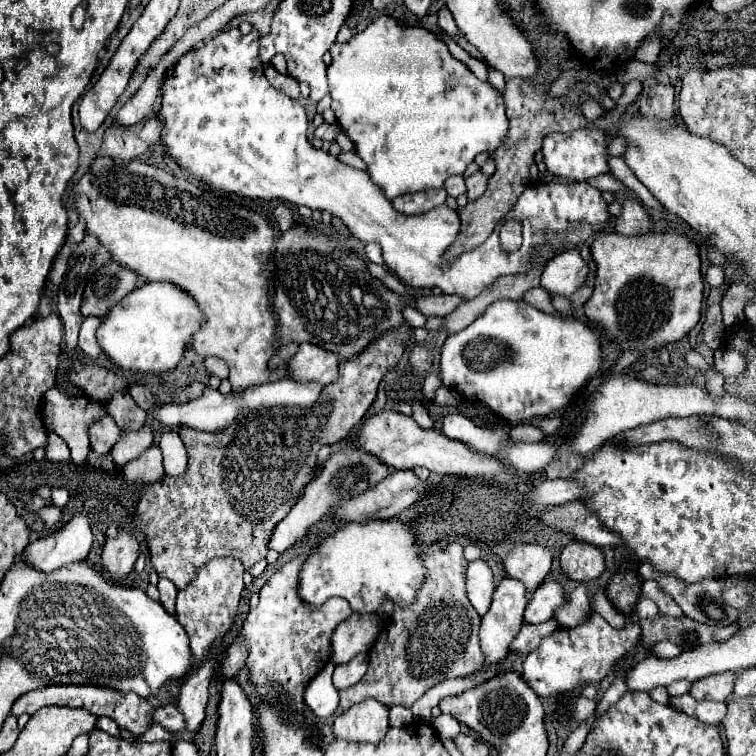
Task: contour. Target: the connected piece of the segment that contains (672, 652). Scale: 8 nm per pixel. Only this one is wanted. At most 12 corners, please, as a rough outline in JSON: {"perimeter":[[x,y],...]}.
{"perimeter":[[662,640],[652,650],[660,656],[678,656],[680,646]]}

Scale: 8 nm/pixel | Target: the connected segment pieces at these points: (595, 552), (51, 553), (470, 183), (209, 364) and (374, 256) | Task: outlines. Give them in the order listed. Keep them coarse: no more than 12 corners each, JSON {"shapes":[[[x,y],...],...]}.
{"shapes":[[[570,542],[560,556],[568,578],[586,582],[604,570],[600,548]],[[76,514],[62,530],[30,542],[20,560],[54,572],[86,560],[90,526]],[[482,172],[466,178],[468,202],[480,198],[488,176]],[[206,358],[212,376],[228,378],[228,364],[220,358]],[[378,243],[366,244],[366,258],[372,263],[384,264]]]}

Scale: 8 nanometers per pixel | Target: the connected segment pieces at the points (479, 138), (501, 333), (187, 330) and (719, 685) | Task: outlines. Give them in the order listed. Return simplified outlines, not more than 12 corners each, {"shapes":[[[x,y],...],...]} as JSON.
{"shapes":[[[378,16],[330,48],[338,124],[386,198],[504,144],[502,94]],[[494,302],[440,350],[442,384],[510,426],[600,372],[598,332]],[[146,282],[108,310],[96,340],[118,368],[178,366],[196,302]],[[736,672],[706,676],[690,688],[696,700],[726,702]]]}

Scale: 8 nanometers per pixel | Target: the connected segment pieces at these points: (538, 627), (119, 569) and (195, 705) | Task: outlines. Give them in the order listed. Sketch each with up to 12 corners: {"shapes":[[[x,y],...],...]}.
{"shapes":[[[556,620],[526,624],[510,650],[530,654],[540,640],[558,630]],[[126,530],[102,548],[102,570],[120,584],[136,564],[140,542]],[[208,658],[184,684],[178,708],[198,732],[208,704],[214,662]]]}

